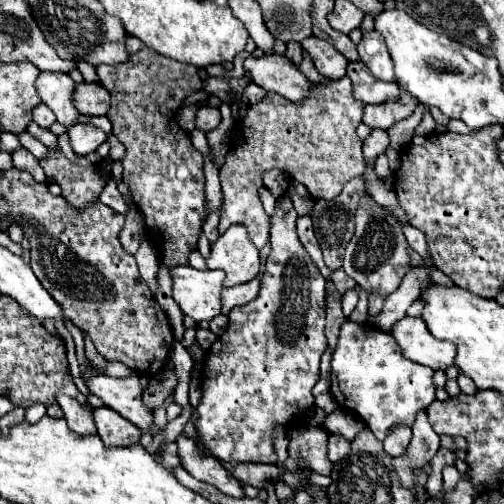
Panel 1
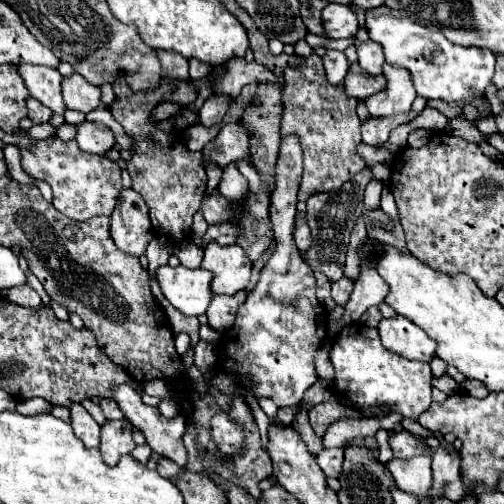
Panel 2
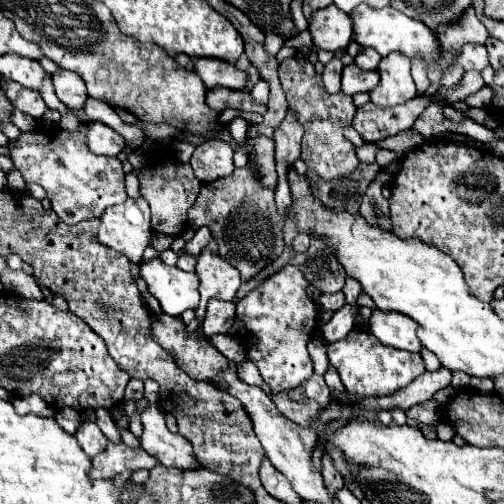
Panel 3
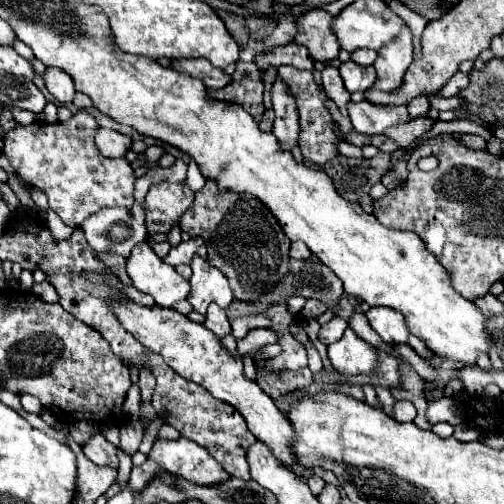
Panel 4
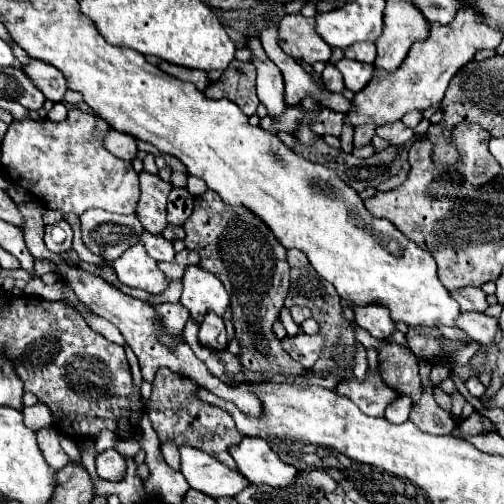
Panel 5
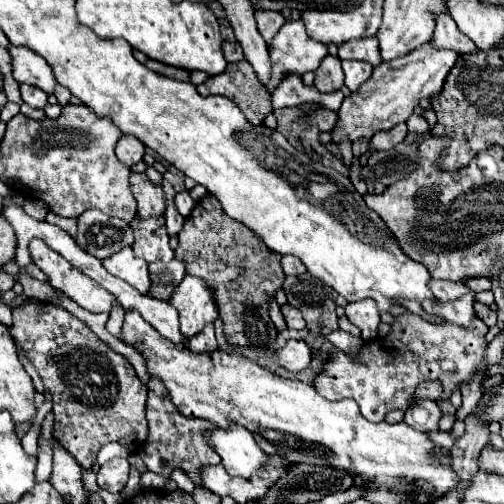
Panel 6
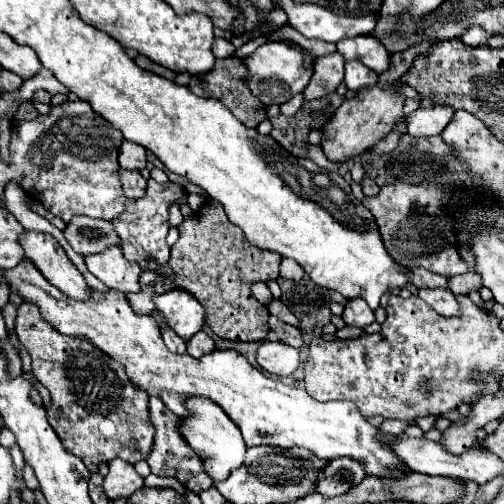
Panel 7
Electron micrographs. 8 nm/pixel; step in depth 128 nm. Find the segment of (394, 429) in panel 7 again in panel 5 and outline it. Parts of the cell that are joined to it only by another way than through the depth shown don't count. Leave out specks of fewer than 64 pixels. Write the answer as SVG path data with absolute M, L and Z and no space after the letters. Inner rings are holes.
M427 361L419 362L419 375L423 386L423 394L418 403L414 404L410 413L410 421L416 424L422 432L428 434L452 434L456 428L456 422L448 412L434 401L432 396L432 386L430 382L430 372L432 365Z

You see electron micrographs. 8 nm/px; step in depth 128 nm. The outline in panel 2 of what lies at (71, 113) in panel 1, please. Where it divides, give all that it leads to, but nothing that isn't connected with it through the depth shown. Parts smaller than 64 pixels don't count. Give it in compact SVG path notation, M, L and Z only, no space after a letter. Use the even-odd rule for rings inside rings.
M20 64L20 74L24 76L24 82L32 94L32 98L46 104L54 114L64 114L68 108L64 106L60 84L62 74L48 66L32 66L32 64Z

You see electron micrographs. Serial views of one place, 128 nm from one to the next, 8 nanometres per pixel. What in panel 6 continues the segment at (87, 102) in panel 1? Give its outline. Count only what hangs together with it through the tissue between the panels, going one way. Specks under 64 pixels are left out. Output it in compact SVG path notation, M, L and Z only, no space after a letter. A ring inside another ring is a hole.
M10 46L12 54L12 68L14 68L14 80L16 82L26 82L32 84L46 94L54 92L54 86L58 84L56 78L52 76L52 68L44 64L42 56L36 56L32 50L24 46Z

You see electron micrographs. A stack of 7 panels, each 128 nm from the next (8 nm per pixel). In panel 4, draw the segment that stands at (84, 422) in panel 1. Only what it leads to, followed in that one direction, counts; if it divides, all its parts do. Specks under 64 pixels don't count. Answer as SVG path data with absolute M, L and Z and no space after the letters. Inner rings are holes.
M100 432L92 434L84 444L82 444L82 452L98 466L118 466L118 458L116 458L116 446L110 444Z

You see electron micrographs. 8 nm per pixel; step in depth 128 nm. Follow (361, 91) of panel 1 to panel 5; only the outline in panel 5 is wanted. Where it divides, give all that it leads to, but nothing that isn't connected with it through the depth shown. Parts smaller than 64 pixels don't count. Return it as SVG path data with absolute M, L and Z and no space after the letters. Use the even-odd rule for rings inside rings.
M342 58L336 64L336 68L342 72L344 84L352 92L360 92L374 76L374 66L372 64L362 64L362 62L348 60L348 58Z

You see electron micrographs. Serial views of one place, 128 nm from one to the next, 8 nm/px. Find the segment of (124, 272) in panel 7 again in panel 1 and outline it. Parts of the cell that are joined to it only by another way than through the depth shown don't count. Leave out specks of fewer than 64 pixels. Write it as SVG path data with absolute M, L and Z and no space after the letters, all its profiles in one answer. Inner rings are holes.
M176 266L170 270L170 276L174 280L172 296L186 316L196 322L210 322L214 316L222 314L220 292L226 276L222 270L200 272L192 266Z

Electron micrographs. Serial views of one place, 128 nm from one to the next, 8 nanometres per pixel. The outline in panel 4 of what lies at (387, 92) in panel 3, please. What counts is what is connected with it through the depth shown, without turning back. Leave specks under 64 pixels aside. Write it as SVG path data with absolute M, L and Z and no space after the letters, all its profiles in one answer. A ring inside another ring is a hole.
M404 30L396 40L384 44L384 48L378 52L378 58L374 62L378 78L374 88L382 92L396 92L410 64L412 64L412 34L410 30Z

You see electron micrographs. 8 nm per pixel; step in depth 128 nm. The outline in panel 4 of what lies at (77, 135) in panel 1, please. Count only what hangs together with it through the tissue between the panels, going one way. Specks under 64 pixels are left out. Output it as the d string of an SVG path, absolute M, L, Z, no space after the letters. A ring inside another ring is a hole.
M98 128L98 132L96 132L96 146L108 158L124 156L130 150L130 144L132 144L132 140L116 130Z

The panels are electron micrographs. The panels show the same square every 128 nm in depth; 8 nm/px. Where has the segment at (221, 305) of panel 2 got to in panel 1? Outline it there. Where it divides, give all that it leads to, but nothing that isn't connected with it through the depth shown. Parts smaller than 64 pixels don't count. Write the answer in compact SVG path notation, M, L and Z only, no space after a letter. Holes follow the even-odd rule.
M254 278L246 284L240 284L240 286L232 286L232 288L226 288L222 292L222 314L230 312L234 306L240 306L240 304L248 304L252 302L256 296L258 296L258 290L260 290L260 280Z

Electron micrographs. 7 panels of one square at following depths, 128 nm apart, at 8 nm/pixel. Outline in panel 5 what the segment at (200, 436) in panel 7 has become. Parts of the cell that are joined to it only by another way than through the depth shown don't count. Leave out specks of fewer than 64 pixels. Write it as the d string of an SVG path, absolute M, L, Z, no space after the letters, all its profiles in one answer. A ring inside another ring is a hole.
M244 436L244 440L238 446L232 446L232 458L238 464L238 472L252 484L268 484L272 488L288 488L288 484L292 484L292 480L296 480L298 468L294 468L292 464L284 464L280 460L280 456L276 456L276 452L272 452L272 448L268 448L268 442L264 442L260 438Z

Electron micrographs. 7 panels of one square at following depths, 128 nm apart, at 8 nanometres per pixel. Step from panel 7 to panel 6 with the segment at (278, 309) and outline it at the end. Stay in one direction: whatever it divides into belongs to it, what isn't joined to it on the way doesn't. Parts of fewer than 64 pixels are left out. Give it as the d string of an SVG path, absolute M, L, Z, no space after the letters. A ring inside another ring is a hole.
M286 304L286 306L282 306L282 314L284 314L284 318L286 318L288 328L294 328L294 330L302 330L302 328L306 328L306 322L304 322L302 312L300 312L298 308Z

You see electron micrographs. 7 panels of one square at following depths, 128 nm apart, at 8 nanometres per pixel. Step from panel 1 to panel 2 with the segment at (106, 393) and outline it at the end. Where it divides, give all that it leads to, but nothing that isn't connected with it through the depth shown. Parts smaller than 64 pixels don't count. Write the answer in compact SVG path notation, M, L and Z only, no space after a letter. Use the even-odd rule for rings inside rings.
M134 380L124 382L124 384L114 384L114 386L112 386L112 392L114 392L112 398L116 400L116 404L120 406L120 410L124 412L124 418L126 418L134 428L138 428L138 430L146 436L146 442L150 444L150 448L156 450L156 452L160 452L162 456L170 458L172 462L176 462L180 468L184 468L184 464L186 464L186 460L188 460L186 450L184 450L184 444L182 444L182 436L184 436L184 430L186 430L184 416L180 413L178 416L174 416L172 420L166 420L166 418L160 414L158 408L146 406L146 404L142 402L142 386L140 386L138 382L134 382Z

